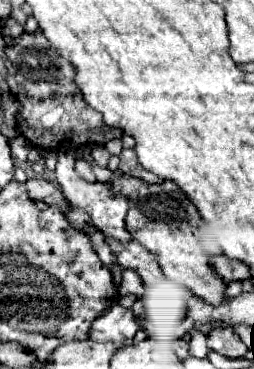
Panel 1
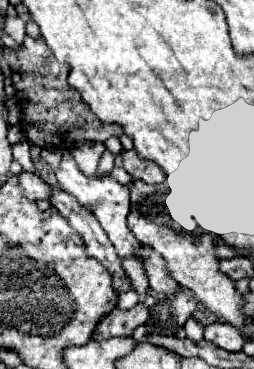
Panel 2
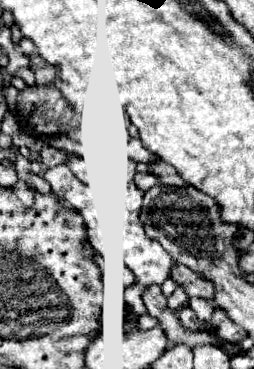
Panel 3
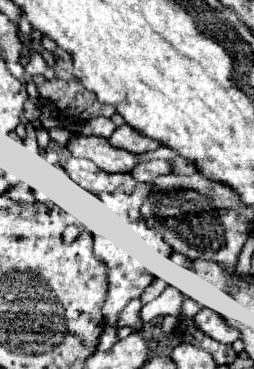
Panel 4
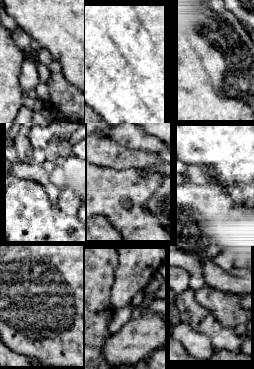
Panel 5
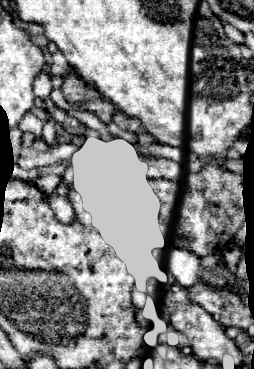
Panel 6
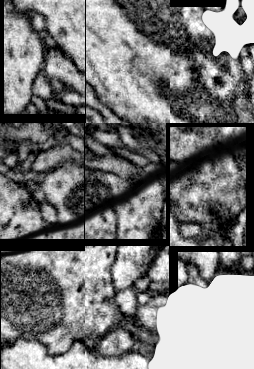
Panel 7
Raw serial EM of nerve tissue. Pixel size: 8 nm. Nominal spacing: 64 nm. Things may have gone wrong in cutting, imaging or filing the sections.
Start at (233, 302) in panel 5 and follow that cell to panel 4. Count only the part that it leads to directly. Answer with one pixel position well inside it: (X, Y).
(211, 321)

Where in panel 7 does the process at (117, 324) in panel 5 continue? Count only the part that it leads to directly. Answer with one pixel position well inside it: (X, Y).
(128, 305)

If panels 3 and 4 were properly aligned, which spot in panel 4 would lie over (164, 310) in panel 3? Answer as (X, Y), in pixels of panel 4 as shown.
(139, 323)

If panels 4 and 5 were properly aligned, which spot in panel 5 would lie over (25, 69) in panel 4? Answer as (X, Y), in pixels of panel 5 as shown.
(18, 77)

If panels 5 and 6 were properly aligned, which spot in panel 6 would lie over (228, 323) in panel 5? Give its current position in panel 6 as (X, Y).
(220, 330)

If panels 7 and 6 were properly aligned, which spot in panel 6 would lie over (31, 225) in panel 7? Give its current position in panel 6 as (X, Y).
(43, 227)

